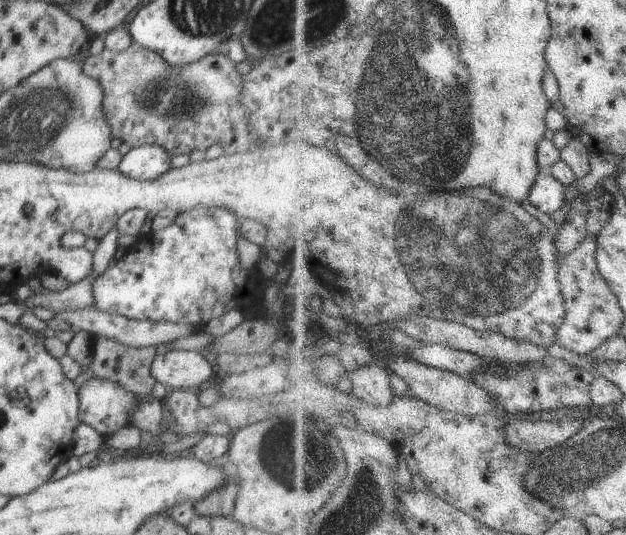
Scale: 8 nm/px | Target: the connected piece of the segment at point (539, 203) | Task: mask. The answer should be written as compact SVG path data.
M542 172L537 176L528 199L536 208L551 215L567 205L566 198L568 198L566 185L560 182L554 173Z

